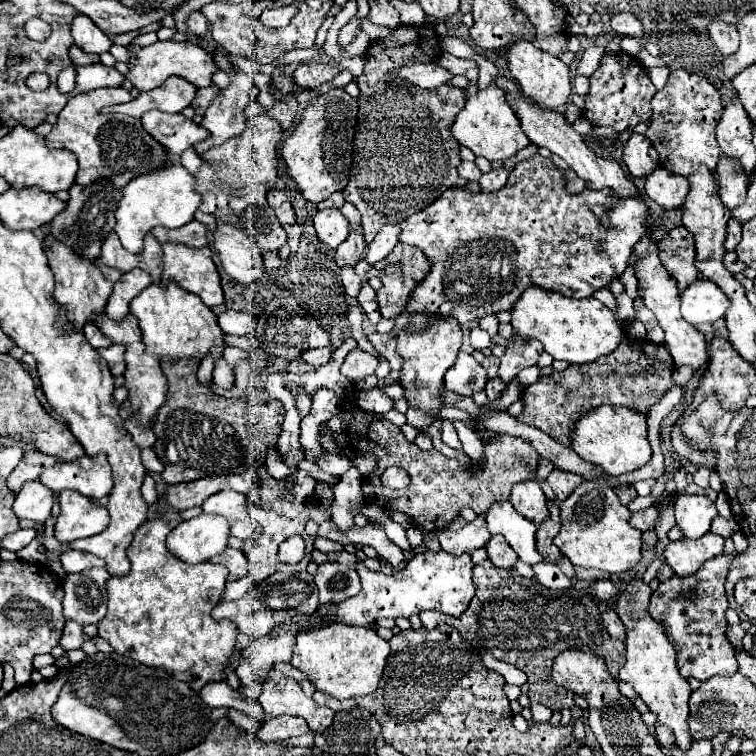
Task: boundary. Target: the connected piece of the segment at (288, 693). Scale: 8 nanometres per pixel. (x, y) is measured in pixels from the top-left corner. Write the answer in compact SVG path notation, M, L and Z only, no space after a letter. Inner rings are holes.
M271 669L271 673L263 683L259 703L263 705L265 721L279 715L297 715L307 721L313 733L325 731L335 717L331 709L319 707L311 697L307 697L295 679L275 669Z

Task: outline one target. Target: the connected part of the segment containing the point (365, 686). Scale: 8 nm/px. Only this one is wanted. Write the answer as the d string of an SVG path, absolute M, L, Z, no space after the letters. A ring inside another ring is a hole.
M331 623L321 629L303 631L297 635L291 665L301 669L319 691L335 699L351 699L357 695L369 695L377 689L387 657L389 643L383 641L375 629Z

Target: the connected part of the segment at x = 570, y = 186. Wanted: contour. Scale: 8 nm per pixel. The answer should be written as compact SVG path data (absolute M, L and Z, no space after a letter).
M565 171L564 173L565 179L566 179L566 176L568 176L567 184L566 184L566 190L568 193L577 194L587 188L587 183L585 183L585 181L583 181L582 179L579 179L578 177L573 176L573 172L567 173L567 171Z

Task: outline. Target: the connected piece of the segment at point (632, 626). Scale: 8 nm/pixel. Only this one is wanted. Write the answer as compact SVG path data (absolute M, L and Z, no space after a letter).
M631 581L627 587L627 593L621 593L615 601L615 607L617 607L615 611L627 627L627 639L625 639L627 663L617 677L635 689L635 693L645 701L649 711L657 715L657 723L663 723L673 731L675 745L681 751L687 751L693 741L689 733L689 725L687 725L691 687L679 675L679 669L675 663L675 651L665 635L665 629L661 629L661 625L647 611L649 599L651 599L651 589L643 581Z

